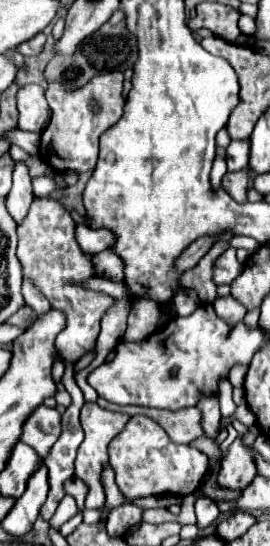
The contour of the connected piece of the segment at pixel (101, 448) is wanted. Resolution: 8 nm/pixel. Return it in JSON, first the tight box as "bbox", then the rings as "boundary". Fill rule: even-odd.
{"bbox":[76,404,130,520],"boundary":[[[84,404],[82,412],[80,412],[80,422],[84,428],[84,442],[78,448],[78,458],[76,458],[76,478],[84,480],[90,488],[88,498],[86,498],[86,508],[94,508],[102,512],[102,520],[108,518],[108,510],[106,510],[106,496],[104,496],[104,488],[100,484],[100,472],[102,472],[102,464],[108,460],[108,444],[114,436],[118,436],[122,432],[122,428],[126,426],[126,422],[130,420],[130,416],[126,414],[118,414],[118,412],[108,412],[102,410],[98,404]]]}

